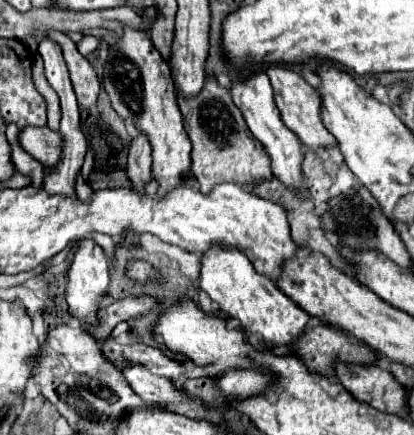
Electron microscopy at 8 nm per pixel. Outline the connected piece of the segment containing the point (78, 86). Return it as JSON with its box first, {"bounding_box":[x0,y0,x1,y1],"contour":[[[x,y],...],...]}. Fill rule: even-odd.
{"bounding_box":[48,30,102,110],"contour":[[[48,30],[48,38],[58,42],[62,48],[70,80],[72,80],[74,92],[78,96],[78,106],[84,110],[92,110],[98,104],[98,96],[102,90],[102,84],[100,84],[92,64],[78,52],[76,44],[66,34],[60,34],[56,30]]]}

